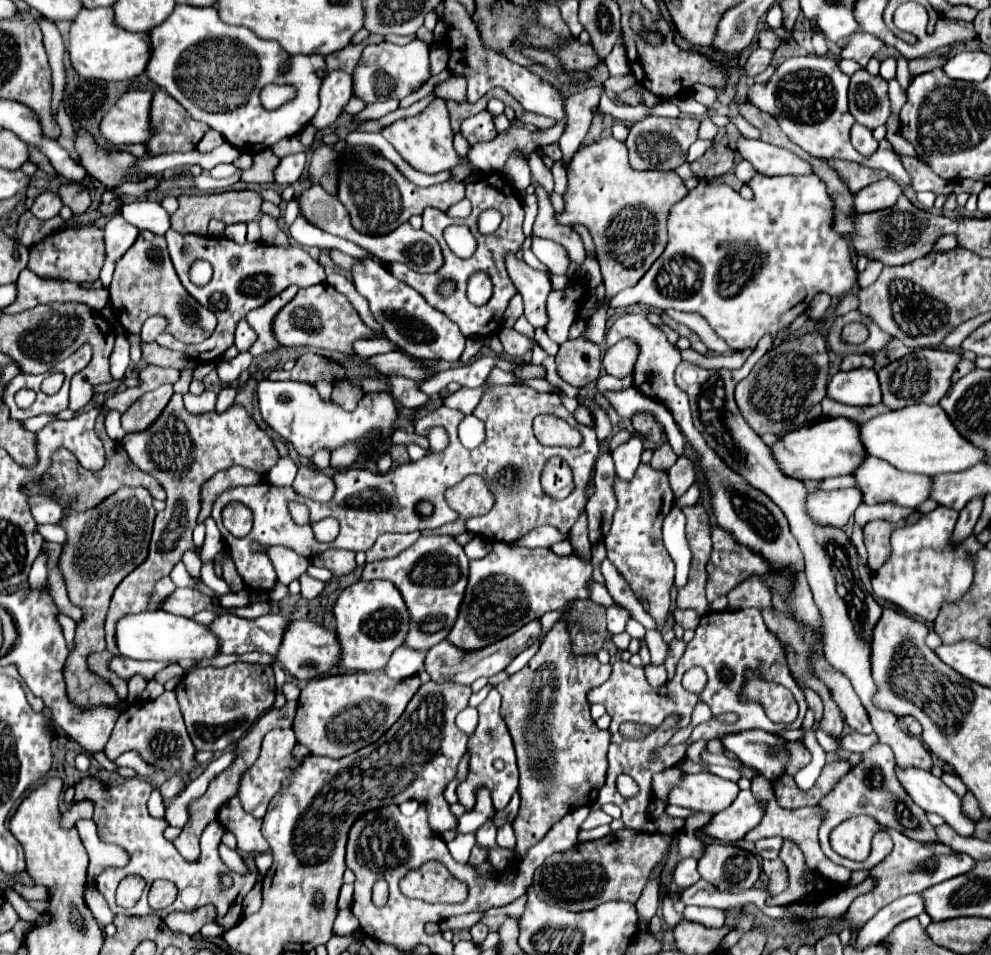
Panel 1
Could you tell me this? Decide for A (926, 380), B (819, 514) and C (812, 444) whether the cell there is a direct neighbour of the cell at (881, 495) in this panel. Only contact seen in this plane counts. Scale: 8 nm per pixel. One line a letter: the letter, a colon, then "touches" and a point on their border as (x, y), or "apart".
A: apart
B: touches (861, 492)
C: touches (861, 465)

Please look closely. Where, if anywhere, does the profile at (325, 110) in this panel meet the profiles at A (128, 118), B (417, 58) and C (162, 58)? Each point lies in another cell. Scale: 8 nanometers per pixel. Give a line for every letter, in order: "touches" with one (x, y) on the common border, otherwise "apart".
A: apart
B: touches (352, 83)
C: touches (318, 100)

